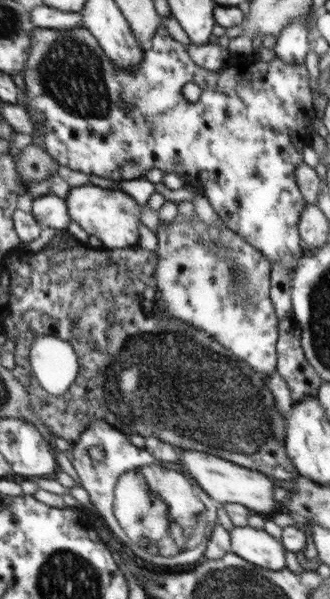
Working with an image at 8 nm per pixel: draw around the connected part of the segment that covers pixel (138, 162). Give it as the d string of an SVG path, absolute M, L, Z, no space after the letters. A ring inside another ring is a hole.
M77 26L71 29L45 29L37 28L32 33L31 53L27 59L25 72L22 73L25 82L26 93L22 93L19 99L19 105L25 110L34 109L43 113L43 137L39 141L39 146L45 150L58 165L65 165L75 171L82 171L86 174L107 177L115 181L122 179L130 180L145 178L145 174L150 169L160 169L166 173L177 173L186 179L186 182L193 186L193 189L202 196L205 196L218 217L224 224L239 234L247 243L250 243L271 262L278 261L285 269L289 270L292 275L293 269L299 265L299 260L304 254L304 246L301 236L299 235L298 225L303 209L308 203L300 192L296 180L296 166L303 163L303 150L305 146L312 145L314 113L312 108L312 95L309 88L309 72L305 63L294 63L287 65L281 58L276 57L271 62L259 61L257 73L249 73L249 67L244 65L235 65L235 67L223 67L223 73L210 71L201 66L197 66L187 53L187 46L175 40L167 28L161 26L153 37L153 46L144 51L144 59L141 60L140 66L136 70L129 70L117 67L104 52L104 48L99 44L96 37L90 30L83 26ZM217 72L219 77L223 77L223 83L217 87ZM185 83L197 83L202 89L200 99L193 103L185 99L181 93L181 88Z

